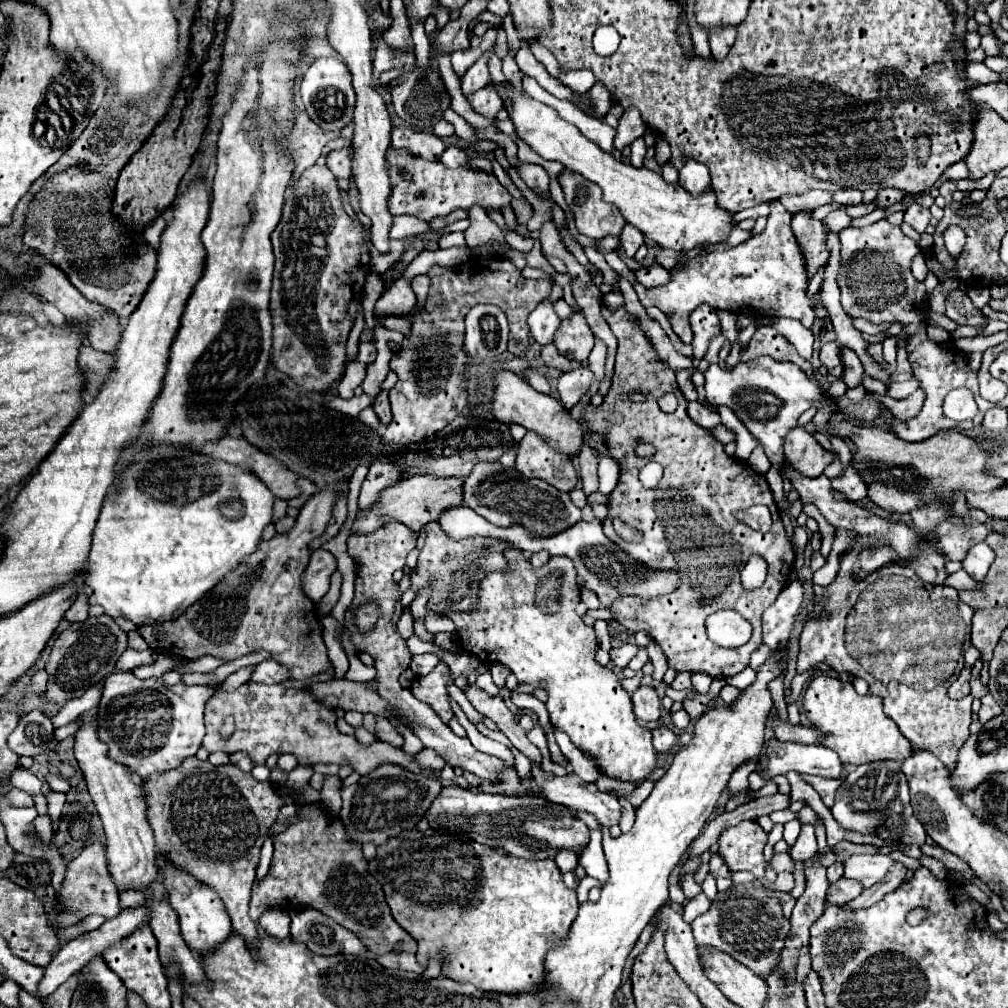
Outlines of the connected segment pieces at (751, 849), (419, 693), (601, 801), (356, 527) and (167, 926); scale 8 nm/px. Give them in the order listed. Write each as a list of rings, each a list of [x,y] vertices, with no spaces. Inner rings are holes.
[[[741,821],[721,833],[719,855],[729,865],[729,871],[751,871],[761,877],[761,867],[767,867],[763,857],[765,843],[767,833],[757,821]]]
[[[441,661],[427,677],[419,677],[411,685],[411,693],[419,701],[425,701],[429,707],[433,707],[433,711],[441,717],[443,723],[449,723],[449,719],[453,717],[453,711],[449,705],[449,693],[445,687],[447,673],[449,673],[449,667]]]
[[[573,771],[565,777],[555,777],[545,783],[541,793],[553,803],[593,815],[601,827],[613,827],[621,821],[623,807],[619,805],[619,799],[599,791],[595,783],[585,783]]]
[[[415,475],[413,479],[401,479],[397,485],[391,485],[385,491],[381,491],[379,499],[369,509],[359,509],[351,533],[353,531],[357,535],[375,533],[389,521],[399,521],[419,533],[419,529],[437,519],[437,515],[445,507],[461,503],[461,483],[463,483],[461,479],[429,479],[429,475]]]
[[[151,897],[147,899],[147,903],[151,909],[149,925],[153,929],[153,935],[159,941],[161,963],[163,965],[179,963],[187,983],[203,983],[205,981],[203,967],[181,937],[179,917],[177,917],[175,909],[169,905],[169,901],[157,901]]]

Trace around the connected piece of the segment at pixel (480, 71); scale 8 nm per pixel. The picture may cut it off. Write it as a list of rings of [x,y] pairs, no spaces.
[[[491,47],[489,51],[485,51],[485,53],[467,69],[467,73],[463,75],[461,87],[463,87],[463,93],[465,93],[465,95],[471,95],[473,91],[479,91],[481,87],[485,87],[485,85],[491,81],[491,79],[489,79],[489,69],[487,69],[487,65],[489,65],[489,59],[491,59],[493,53],[495,53],[493,47]]]

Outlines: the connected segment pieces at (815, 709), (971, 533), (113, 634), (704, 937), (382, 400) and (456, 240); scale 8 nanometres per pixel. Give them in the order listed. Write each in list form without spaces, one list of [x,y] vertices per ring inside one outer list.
[[[829,675],[815,677],[803,695],[803,709],[813,727],[823,733],[819,743],[833,749],[843,765],[863,765],[883,759],[901,763],[911,755],[911,743],[883,713],[881,699],[875,695],[857,695],[853,683],[843,683]]]
[[[941,523],[937,527],[937,541],[935,547],[951,561],[963,561],[969,549],[987,539],[989,527],[981,523],[973,525],[957,525],[957,523]]]
[[[109,615],[89,617],[85,623],[71,623],[71,627],[57,637],[51,651],[51,659],[45,667],[45,671],[51,673],[47,699],[63,707],[69,699],[81,697],[91,685],[97,685],[111,675],[119,659],[117,651],[123,653],[125,649],[127,649],[127,633],[121,631],[121,627]]]
[[[739,883],[731,885],[727,891],[719,891],[711,901],[709,911],[699,915],[691,927],[697,943],[711,945],[733,955],[741,965],[749,967],[761,979],[767,979],[779,963],[783,939],[787,939],[791,923],[783,915],[779,897],[771,897],[767,889],[755,887],[755,883]]]
[[[381,391],[375,401],[373,401],[373,411],[377,413],[379,421],[383,425],[389,425],[389,397],[387,397],[387,391]]]
[[[441,233],[439,243],[445,249],[445,247],[453,247],[453,245],[465,245],[465,239],[463,239],[463,233]]]

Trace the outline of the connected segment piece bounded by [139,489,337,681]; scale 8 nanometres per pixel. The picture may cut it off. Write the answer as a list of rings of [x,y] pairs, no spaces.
[[[327,489],[327,491],[317,493],[301,509],[293,529],[289,529],[283,535],[277,533],[275,539],[271,539],[271,541],[261,541],[257,551],[243,557],[241,563],[237,565],[237,569],[229,571],[223,577],[223,581],[217,583],[205,595],[205,599],[201,597],[199,601],[195,601],[177,619],[141,625],[139,633],[145,639],[145,643],[149,645],[149,649],[153,649],[155,653],[183,657],[183,659],[197,659],[203,655],[213,655],[213,657],[219,657],[223,661],[233,661],[233,659],[239,659],[247,653],[265,649],[273,655],[273,659],[277,659],[279,663],[283,663],[291,669],[291,675],[295,681],[303,681],[319,671],[331,669],[331,663],[327,659],[327,649],[325,649],[325,643],[321,637],[321,623],[317,621],[315,603],[301,591],[301,573],[305,571],[305,567],[309,563],[309,541],[323,535],[327,521],[331,519],[331,509],[333,509],[335,499],[337,499],[335,491]]]

